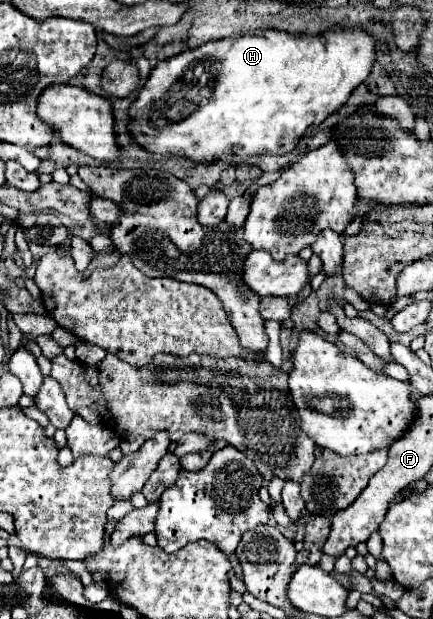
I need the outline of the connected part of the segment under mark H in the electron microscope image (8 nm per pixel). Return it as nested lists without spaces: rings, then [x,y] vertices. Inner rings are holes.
[[[261,30],[261,34],[215,40],[163,60],[151,70],[145,86],[129,106],[131,122],[127,130],[135,144],[149,152],[179,156],[197,164],[225,160],[231,154],[283,156],[297,148],[309,128],[319,126],[349,100],[353,88],[369,76],[373,62],[373,38],[361,34],[361,30],[333,30],[333,34],[321,38]]]

